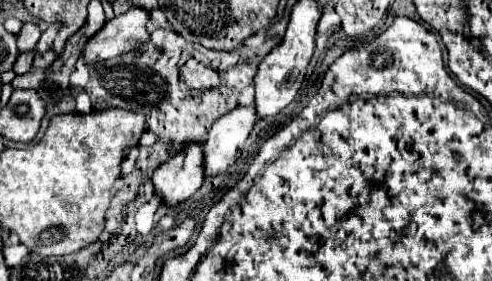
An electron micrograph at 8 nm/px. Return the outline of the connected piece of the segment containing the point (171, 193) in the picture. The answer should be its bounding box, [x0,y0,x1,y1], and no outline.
[152,142,204,206]

